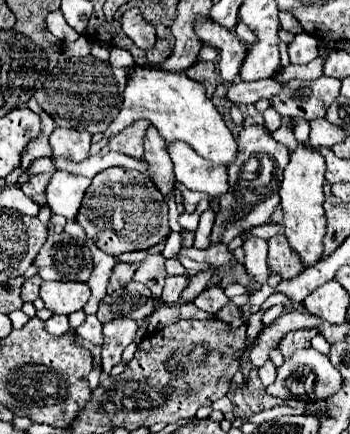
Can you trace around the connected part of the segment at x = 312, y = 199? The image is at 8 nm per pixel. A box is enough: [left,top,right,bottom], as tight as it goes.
[279,145,325,267]

